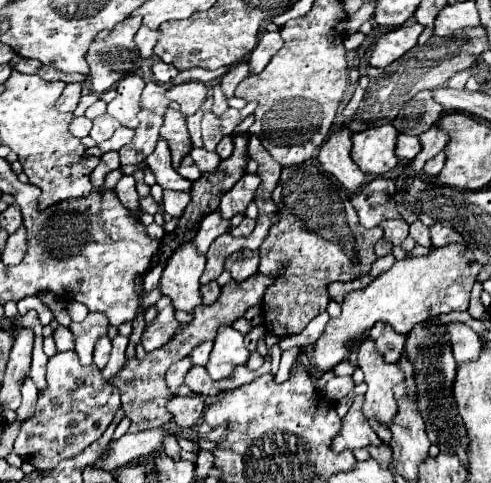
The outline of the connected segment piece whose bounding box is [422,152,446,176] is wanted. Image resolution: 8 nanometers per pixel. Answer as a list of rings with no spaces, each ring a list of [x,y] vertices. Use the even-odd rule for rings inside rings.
[[[444,152],[436,154],[430,162],[426,162],[422,174],[426,174],[426,176],[438,176],[440,170],[442,170],[442,166],[444,166],[444,160],[446,160],[446,158],[444,158]]]

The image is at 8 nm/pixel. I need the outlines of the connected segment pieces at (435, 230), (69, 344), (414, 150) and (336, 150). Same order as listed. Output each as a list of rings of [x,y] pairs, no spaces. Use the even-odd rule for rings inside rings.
[[[434,224],[430,226],[430,238],[432,238],[432,246],[446,246],[446,244],[464,244],[464,238],[460,238],[460,234],[452,228],[446,228],[442,224]]]
[[[58,326],[58,328],[54,330],[54,340],[56,340],[56,348],[58,348],[60,352],[64,352],[64,350],[74,350],[74,336],[72,336],[72,332],[70,332],[68,328]]]
[[[400,134],[396,140],[396,156],[400,160],[412,160],[420,152],[420,142],[416,136]]]
[[[342,128],[338,132],[332,132],[328,136],[328,142],[320,146],[318,162],[326,172],[336,176],[348,190],[358,192],[366,184],[368,176],[350,158],[350,148],[352,148],[350,130]]]

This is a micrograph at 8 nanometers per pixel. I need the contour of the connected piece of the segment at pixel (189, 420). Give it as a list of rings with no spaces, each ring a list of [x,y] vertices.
[[[174,396],[168,400],[168,412],[174,416],[174,422],[180,428],[192,428],[198,424],[204,412],[204,396],[194,396],[194,398]]]

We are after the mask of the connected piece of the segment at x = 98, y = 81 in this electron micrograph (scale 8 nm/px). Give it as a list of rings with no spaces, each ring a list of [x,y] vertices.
[[[128,16],[124,22],[118,22],[104,40],[92,42],[92,46],[86,54],[86,60],[90,64],[90,82],[92,82],[92,88],[94,88],[96,94],[106,92],[112,84],[122,80],[126,74],[132,74],[140,68],[142,58],[140,58],[140,52],[136,50],[136,44],[132,42],[138,28],[140,28],[140,20]]]

